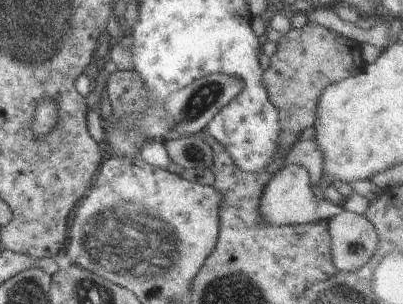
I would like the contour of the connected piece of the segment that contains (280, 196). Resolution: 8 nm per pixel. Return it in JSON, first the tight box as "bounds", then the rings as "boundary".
{"bounds":[259,164,342,226],"boundary":[[[292,164],[275,171],[266,182],[259,197],[259,217],[265,224],[271,226],[300,226],[316,224],[324,219],[330,219],[342,211],[338,205],[328,200],[317,200],[310,189],[310,177],[305,167]]]}

